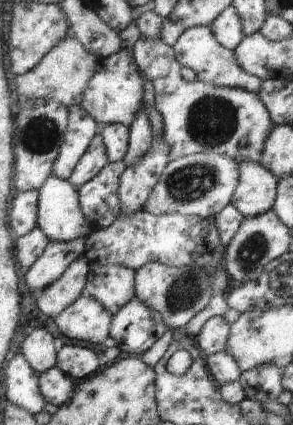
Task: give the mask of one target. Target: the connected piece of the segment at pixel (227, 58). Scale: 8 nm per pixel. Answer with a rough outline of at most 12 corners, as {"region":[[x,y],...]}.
{"region":[[210,26],[186,29],[175,61],[201,83],[258,95],[261,80],[239,67]]}

